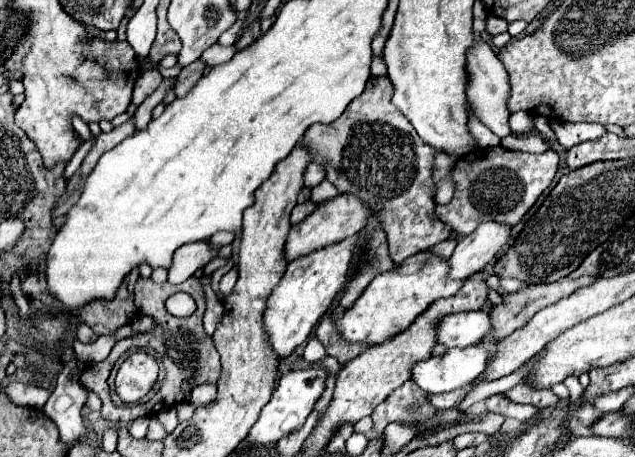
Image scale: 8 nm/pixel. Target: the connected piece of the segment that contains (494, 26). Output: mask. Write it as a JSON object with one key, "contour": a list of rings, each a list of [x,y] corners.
{"contour":[[[488,17],[486,19],[486,33],[498,35],[498,33],[504,33],[506,29],[508,29],[508,23],[504,19],[498,19],[498,17]]]}

